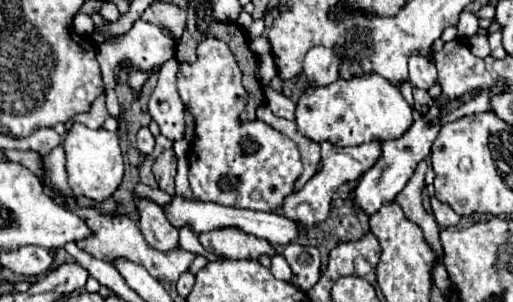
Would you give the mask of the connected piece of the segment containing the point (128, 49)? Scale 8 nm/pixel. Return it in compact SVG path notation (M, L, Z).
M135 23L131 27L129 33L121 35L115 43L101 43L97 47L97 61L101 65L101 71L103 71L103 81L105 81L105 95L106 95L106 108L108 113L117 118L120 114L120 103L115 92L115 78L114 70L115 65L123 59L129 59L133 61L139 69L153 69L153 67L159 67L163 65L165 61L173 59L175 57L175 41L173 39L167 39L161 29L157 25L151 25L151 23Z

